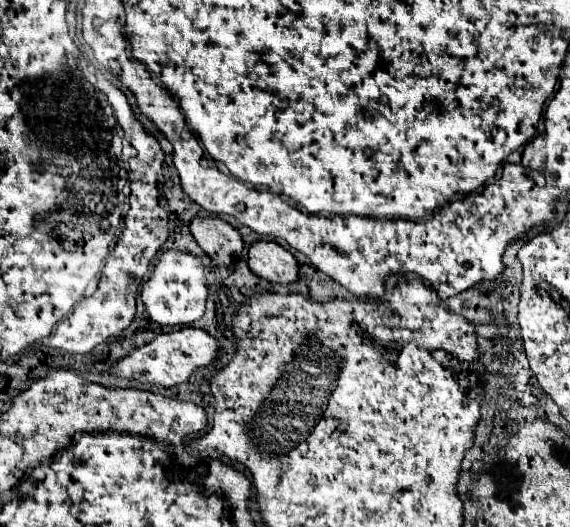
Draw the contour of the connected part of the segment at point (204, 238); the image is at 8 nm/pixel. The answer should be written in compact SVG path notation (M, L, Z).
M193 217L189 229L215 265L229 267L231 259L243 251L239 231L219 217Z

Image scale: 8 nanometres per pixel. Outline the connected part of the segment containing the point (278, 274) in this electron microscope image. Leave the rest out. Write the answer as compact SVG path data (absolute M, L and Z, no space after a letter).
M255 241L249 247L249 269L271 283L295 283L299 265L295 257L273 241Z

